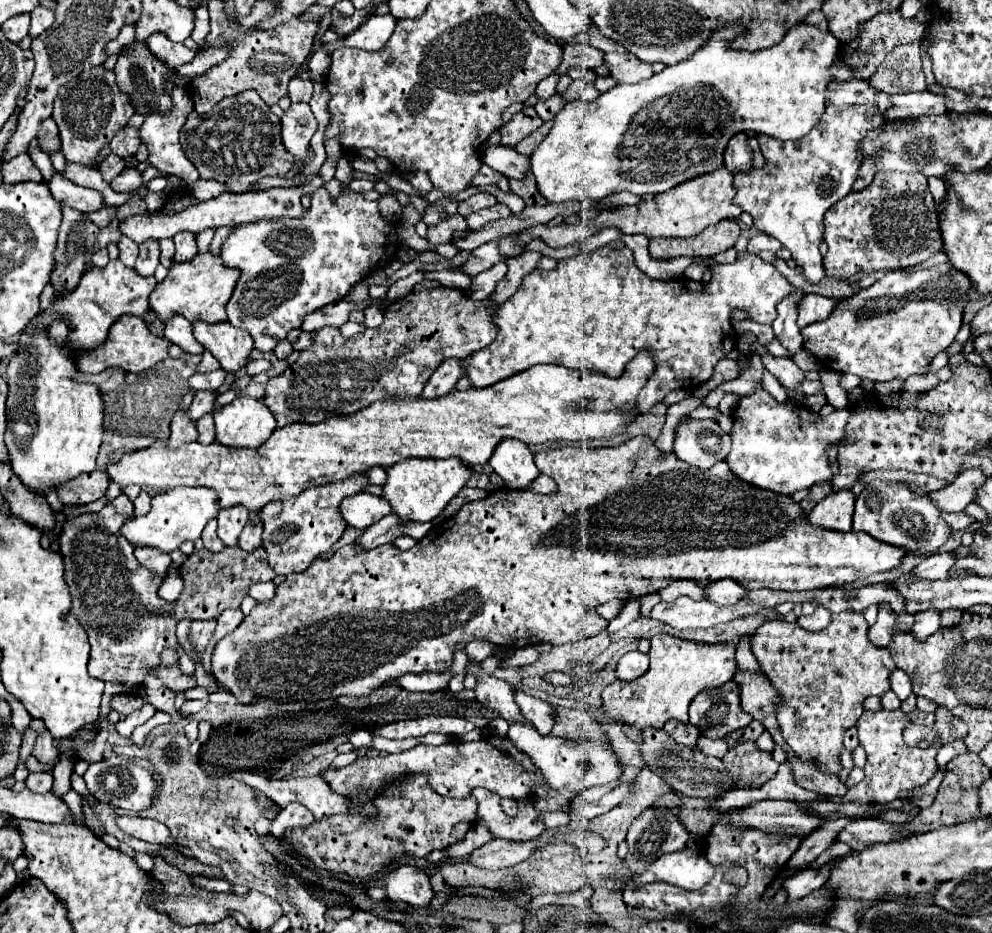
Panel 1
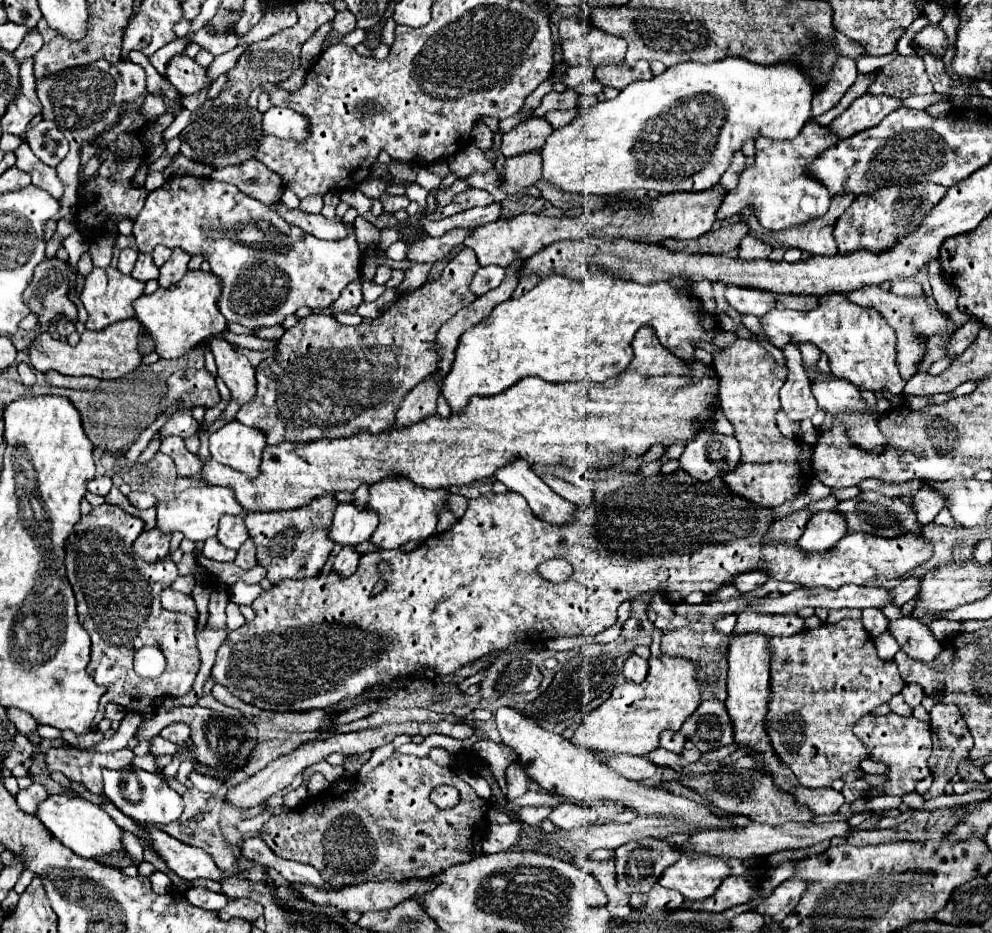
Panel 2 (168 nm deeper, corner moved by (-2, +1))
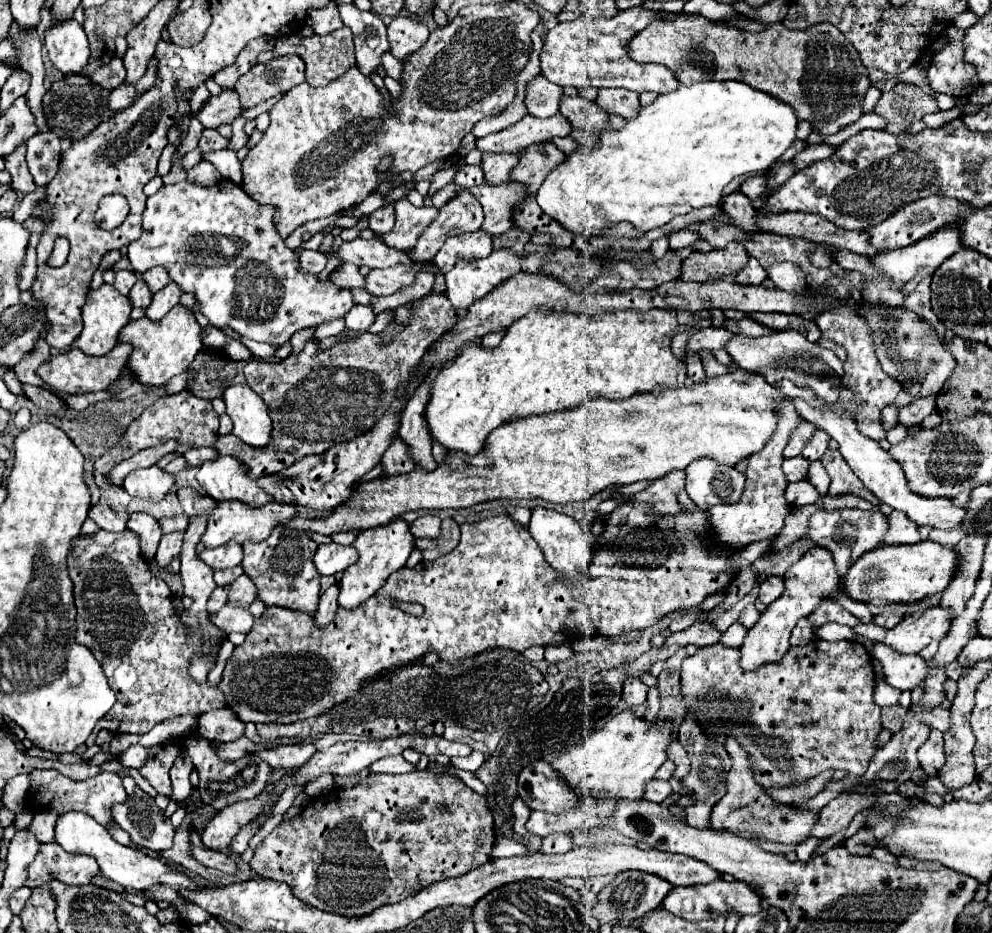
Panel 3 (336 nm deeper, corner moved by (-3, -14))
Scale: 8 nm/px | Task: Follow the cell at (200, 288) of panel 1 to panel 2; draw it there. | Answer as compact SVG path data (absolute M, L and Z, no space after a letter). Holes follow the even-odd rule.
M188 271L170 289L158 289L152 295L142 295L134 301L136 319L154 337L156 351L164 359L178 359L190 347L196 347L206 337L226 331L226 319L218 309L218 293L222 293L222 281L218 283L210 271Z

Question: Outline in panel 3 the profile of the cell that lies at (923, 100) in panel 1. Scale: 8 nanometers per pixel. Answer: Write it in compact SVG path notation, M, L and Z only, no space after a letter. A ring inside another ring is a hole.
M813 144L813 146L807 146L805 150L801 150L795 158L793 158L793 164L795 168L807 168L809 164L817 162L817 160L825 160L827 156L831 156L831 152L835 152L833 146L825 146L825 144Z

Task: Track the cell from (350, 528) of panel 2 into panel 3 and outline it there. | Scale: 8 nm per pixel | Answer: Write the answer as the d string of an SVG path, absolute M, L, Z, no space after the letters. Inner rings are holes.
M321 544L315 552L315 568L321 576L333 576L337 572L343 572L351 564L355 564L357 552L353 546L341 546L341 544Z

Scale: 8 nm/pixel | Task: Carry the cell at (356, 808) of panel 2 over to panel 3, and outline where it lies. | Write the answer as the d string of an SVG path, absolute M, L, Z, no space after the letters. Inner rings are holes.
M427 770L421 772L409 772L409 774L369 774L365 780L361 780L357 786L353 788L337 788L331 790L325 796L319 796L315 800L311 800L303 812L299 812L297 816L283 820L269 836L265 836L261 840L261 844L255 848L255 854L249 862L249 868L253 874L257 874L259 878L269 878L269 880L277 880L277 882L285 882L291 892L323 910L323 912L331 912L331 914L341 914L341 916L367 916L367 912L373 912L375 908L381 908L383 904L397 904L399 900L405 900L407 896L413 896L419 888L427 888L439 880L447 880L447 878L457 878L463 876L475 868L479 868L481 864L487 864L491 860L491 850L495 844L495 832L493 832L493 816L487 808L487 802L481 794L473 792L469 786L465 786L457 776L449 776L449 774L433 774ZM439 806L445 806L445 810L441 812Z

